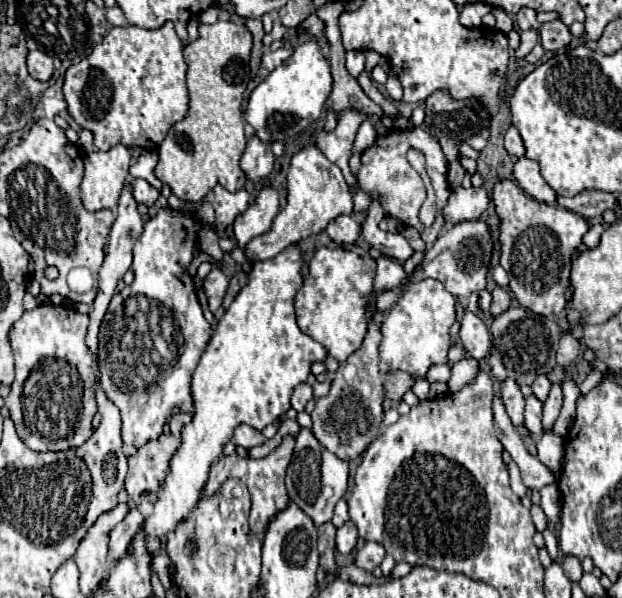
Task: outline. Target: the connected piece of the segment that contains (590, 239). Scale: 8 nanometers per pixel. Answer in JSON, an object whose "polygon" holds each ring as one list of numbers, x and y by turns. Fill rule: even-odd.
{"polygon":[[599,222,593,224,593,226,587,230,587,234,583,236,583,244,585,244,587,248,595,248,595,244,599,244,601,232,603,232,603,226,601,226]]}

